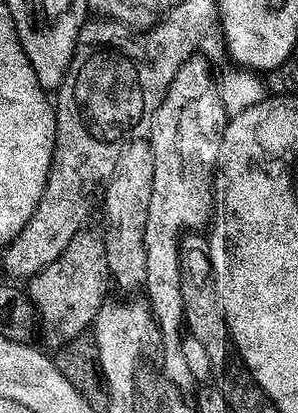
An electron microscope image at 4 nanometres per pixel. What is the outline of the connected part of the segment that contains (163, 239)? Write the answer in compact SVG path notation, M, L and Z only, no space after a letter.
M193 56L180 65L178 76L174 76L166 92L164 103L158 112L154 112L150 131L150 145L154 152L154 184L150 192L144 237L146 280L142 290L148 293L146 305L160 332L158 350L162 355L162 373L180 392L191 391L194 386L192 373L182 357L180 347L184 326L180 240L185 232L196 232L209 225L213 212L212 179L226 125L213 71L208 71L207 64L198 59Z

